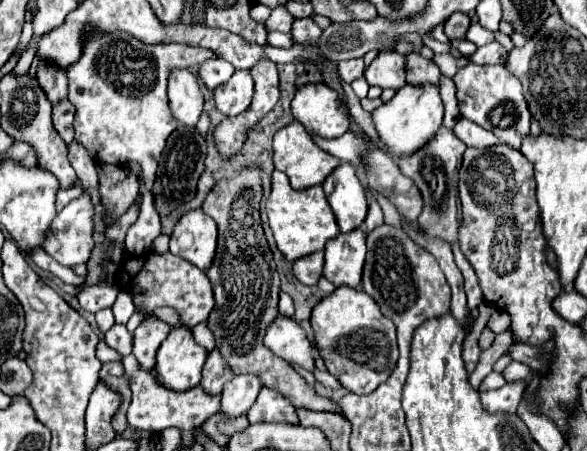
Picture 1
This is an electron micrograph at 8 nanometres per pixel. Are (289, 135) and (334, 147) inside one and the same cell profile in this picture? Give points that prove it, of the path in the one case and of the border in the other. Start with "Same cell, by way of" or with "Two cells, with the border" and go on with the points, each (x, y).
Two cells, with the border (311, 135), (314, 142), (322, 150), (340, 159), (341, 162)

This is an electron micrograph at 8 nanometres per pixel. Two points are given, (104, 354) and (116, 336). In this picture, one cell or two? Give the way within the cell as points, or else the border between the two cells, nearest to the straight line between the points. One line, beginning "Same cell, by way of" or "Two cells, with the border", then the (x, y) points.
Two cells, with the border (102, 338), (110, 348), (113, 348), (114, 350), (116, 350), (116, 352), (119, 352), (123, 357)

